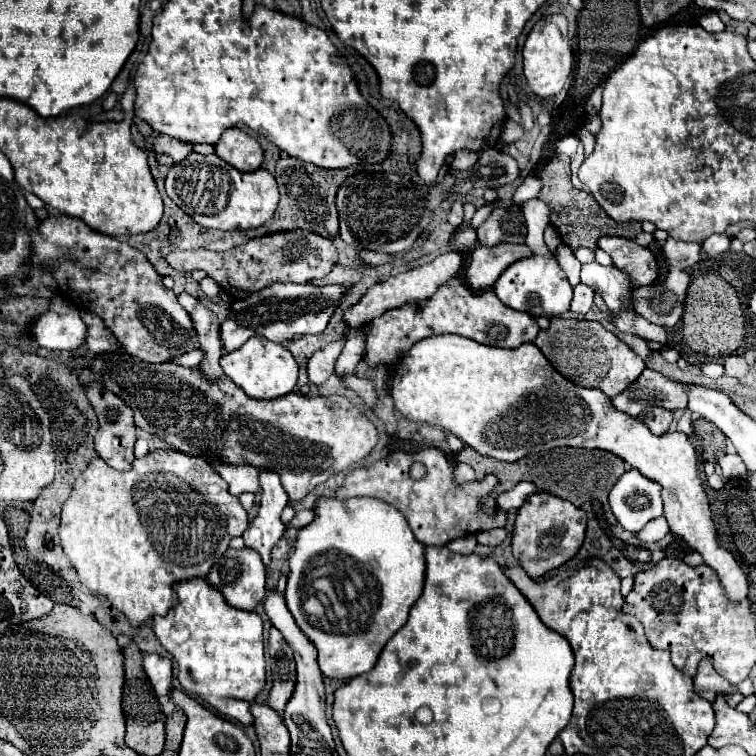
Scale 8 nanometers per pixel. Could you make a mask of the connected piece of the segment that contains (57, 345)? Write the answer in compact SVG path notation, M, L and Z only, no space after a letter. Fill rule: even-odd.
M63 297L51 299L51 309L45 313L45 317L39 317L39 321L33 325L33 335L39 347L51 349L51 351L75 351L87 341L87 325L79 317L79 311L67 303Z

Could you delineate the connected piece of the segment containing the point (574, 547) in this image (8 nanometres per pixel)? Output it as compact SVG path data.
M551 493L531 495L523 503L515 519L513 555L531 577L541 577L547 571L569 561L579 551L585 537L585 523L585 511L577 509L573 503L559 499Z

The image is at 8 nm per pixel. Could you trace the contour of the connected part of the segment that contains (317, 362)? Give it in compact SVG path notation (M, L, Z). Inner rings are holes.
M349 329L343 331L343 335L337 339L337 341L331 341L327 343L323 349L319 349L307 363L307 371L309 371L309 381L315 383L315 385L321 385L331 373L333 373L333 365L335 365L335 359L339 357L343 345L345 345L345 339L349 335Z

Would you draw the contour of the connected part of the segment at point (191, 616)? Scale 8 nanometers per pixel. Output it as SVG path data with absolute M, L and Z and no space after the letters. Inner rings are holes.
M185 579L173 585L177 603L165 617L153 617L153 631L159 643L179 665L181 687L211 703L213 707L243 725L251 725L249 703L265 685L263 621L255 611L239 611L227 605L225 597L205 579Z

